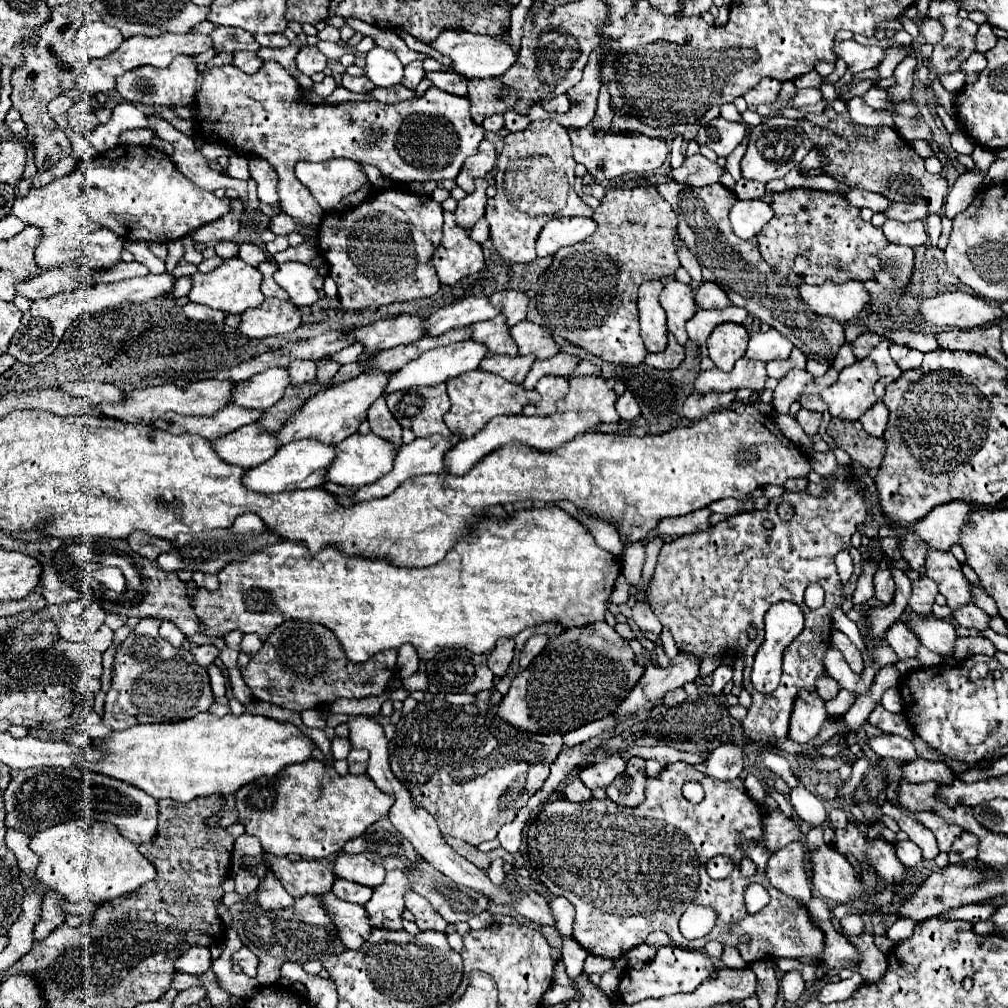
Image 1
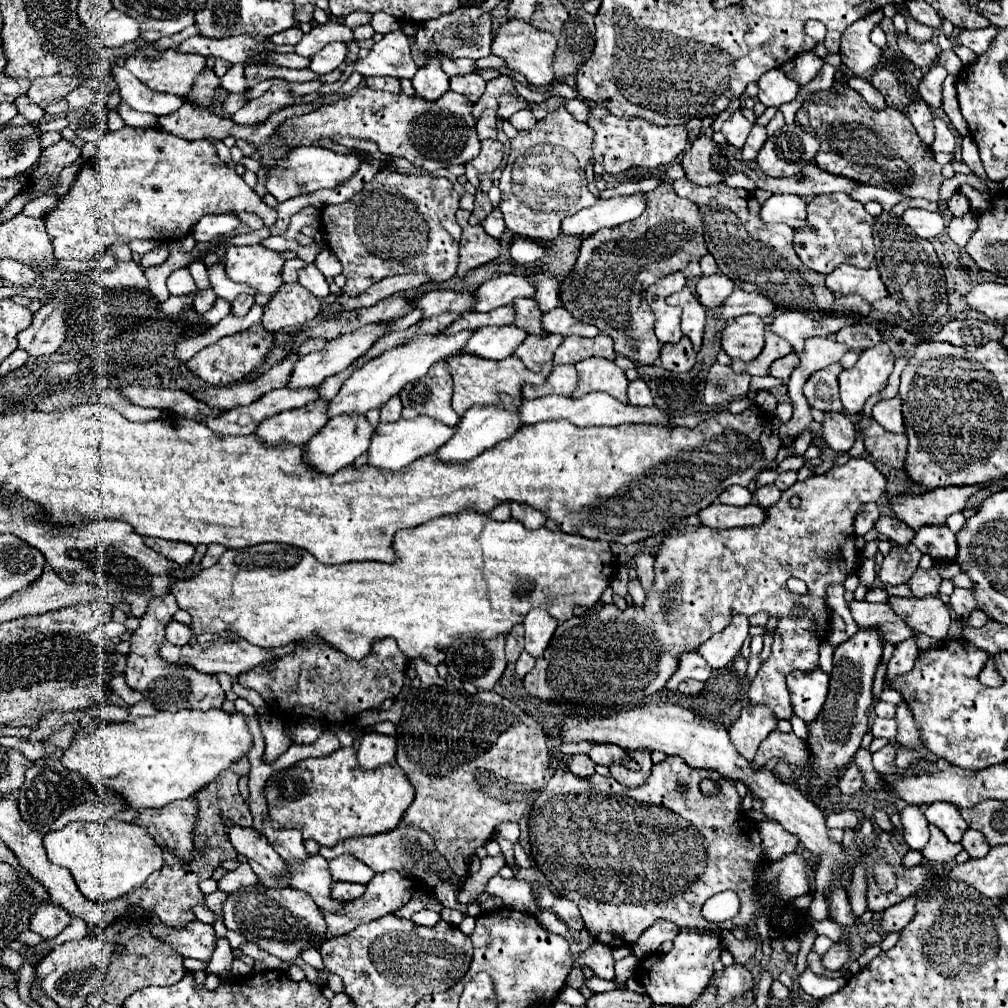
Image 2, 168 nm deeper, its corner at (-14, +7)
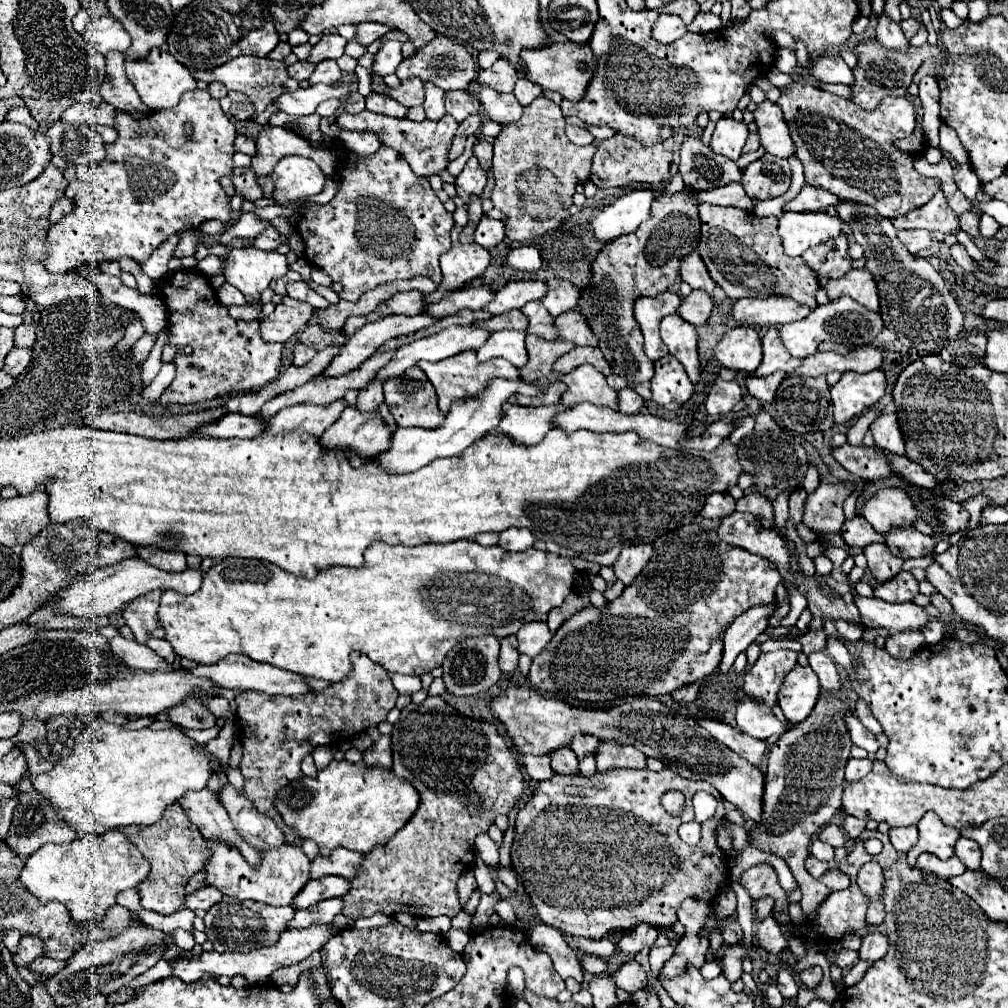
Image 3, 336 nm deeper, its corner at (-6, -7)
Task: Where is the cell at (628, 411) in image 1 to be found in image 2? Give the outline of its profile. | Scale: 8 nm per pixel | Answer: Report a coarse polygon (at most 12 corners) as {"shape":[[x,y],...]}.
{"shape":[[642,378],[628,384],[628,402],[652,406],[652,394]]}

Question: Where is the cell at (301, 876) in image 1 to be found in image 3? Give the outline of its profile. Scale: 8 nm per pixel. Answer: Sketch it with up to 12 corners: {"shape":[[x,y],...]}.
{"shape":[[226,784],[218,794],[234,828],[260,852],[288,846],[270,816]]}

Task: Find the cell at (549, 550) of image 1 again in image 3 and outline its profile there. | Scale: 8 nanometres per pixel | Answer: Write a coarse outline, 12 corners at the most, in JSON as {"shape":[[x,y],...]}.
{"shape":[[374,542],[304,580],[226,558],[158,618],[182,658],[422,676],[574,590],[572,558]]}

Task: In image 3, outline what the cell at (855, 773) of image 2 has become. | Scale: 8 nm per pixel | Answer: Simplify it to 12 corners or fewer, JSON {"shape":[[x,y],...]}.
{"shape":[[850,758],[846,782],[860,782],[870,770],[872,760]]}

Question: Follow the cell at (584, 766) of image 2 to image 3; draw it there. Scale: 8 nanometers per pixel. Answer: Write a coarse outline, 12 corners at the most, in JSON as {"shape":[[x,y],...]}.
{"shape":[[556,750],[552,770],[556,774],[578,774],[578,758],[572,750]]}

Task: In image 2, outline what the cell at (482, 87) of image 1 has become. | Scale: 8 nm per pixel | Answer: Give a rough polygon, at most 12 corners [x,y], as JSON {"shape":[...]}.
{"shape":[[486,110],[476,124],[480,140],[496,140],[496,112]]}

